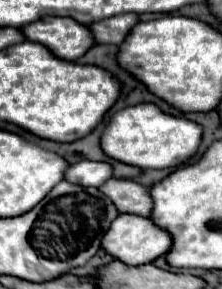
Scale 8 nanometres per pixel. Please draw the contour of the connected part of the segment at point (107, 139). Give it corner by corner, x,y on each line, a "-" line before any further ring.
140,103
118,111
104,129
102,149
106,155
142,169
164,169
186,163
200,149
204,127
186,117
164,113
154,103

